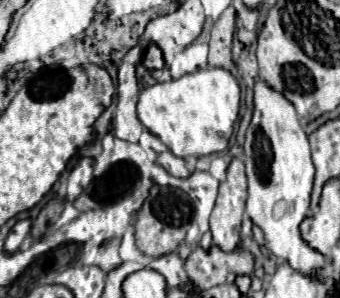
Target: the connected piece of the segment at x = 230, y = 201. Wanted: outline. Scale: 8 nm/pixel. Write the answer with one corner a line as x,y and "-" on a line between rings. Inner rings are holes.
234,159
228,167
228,177
220,185
216,207
210,215
210,231
214,245
232,253
240,245
240,225
246,203
246,173
244,163

